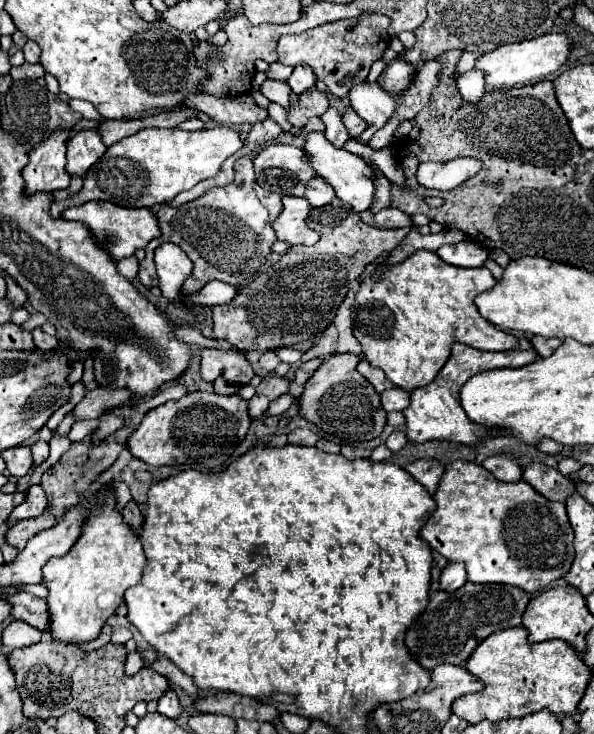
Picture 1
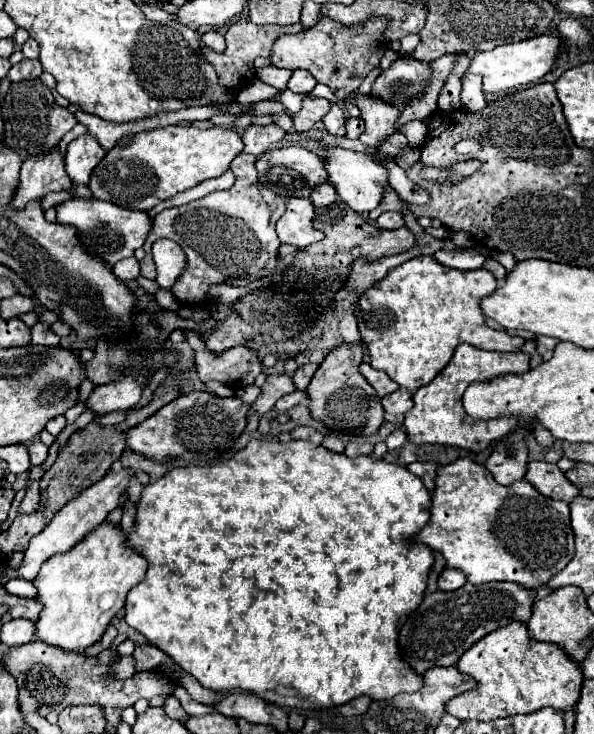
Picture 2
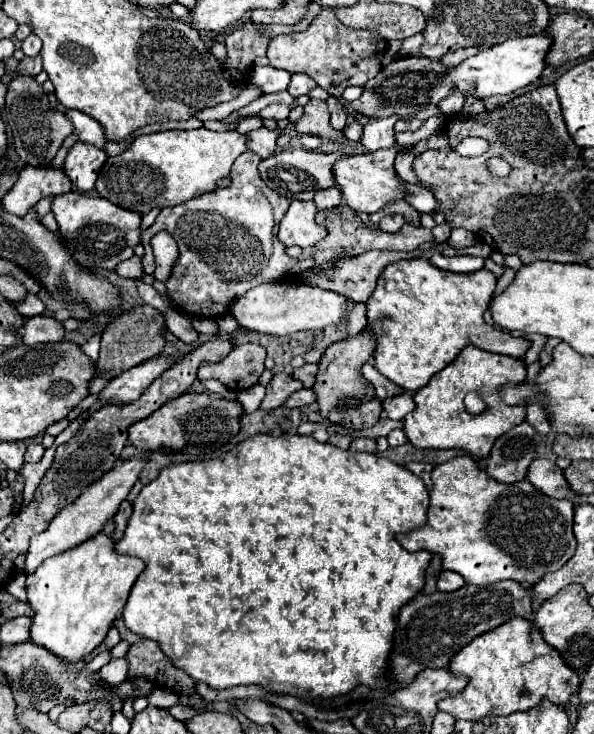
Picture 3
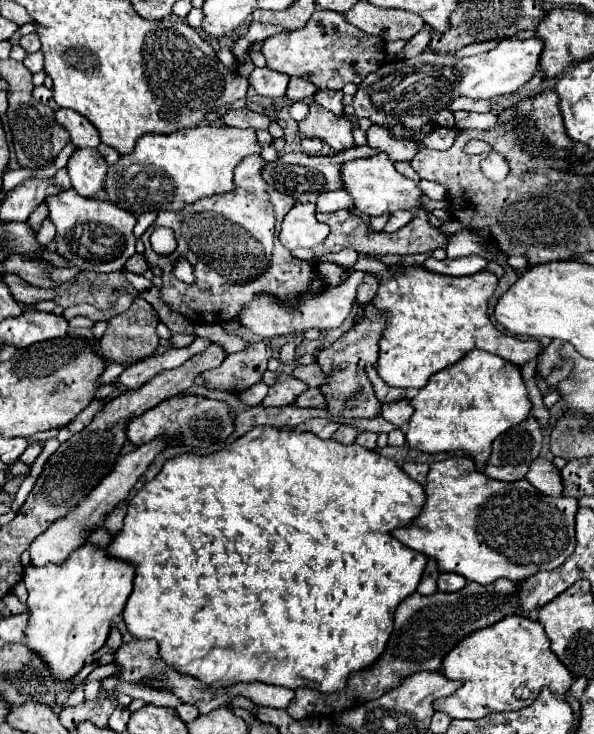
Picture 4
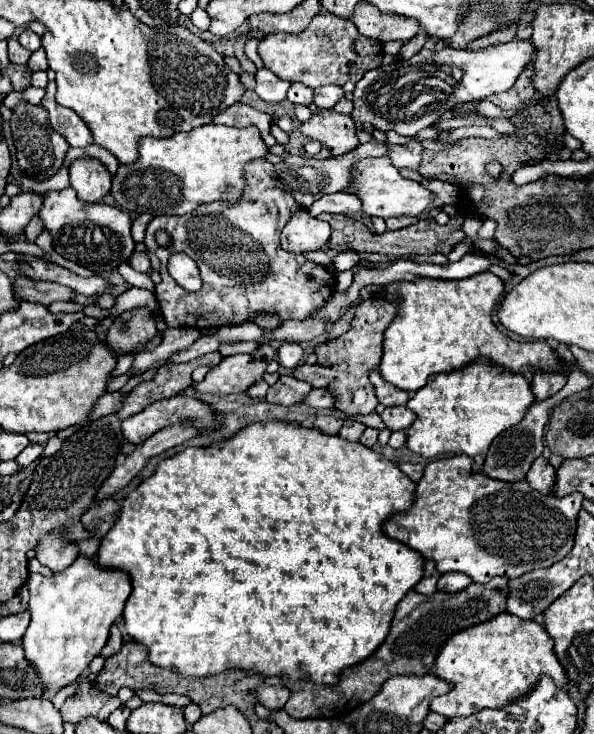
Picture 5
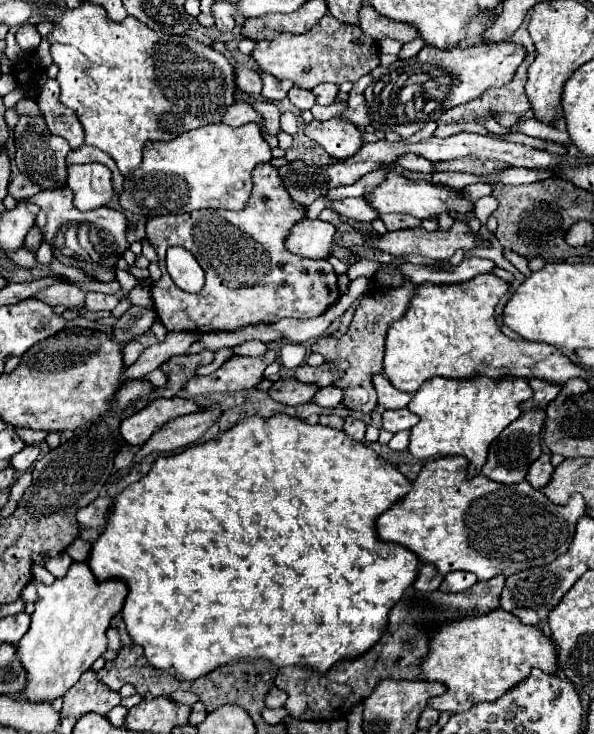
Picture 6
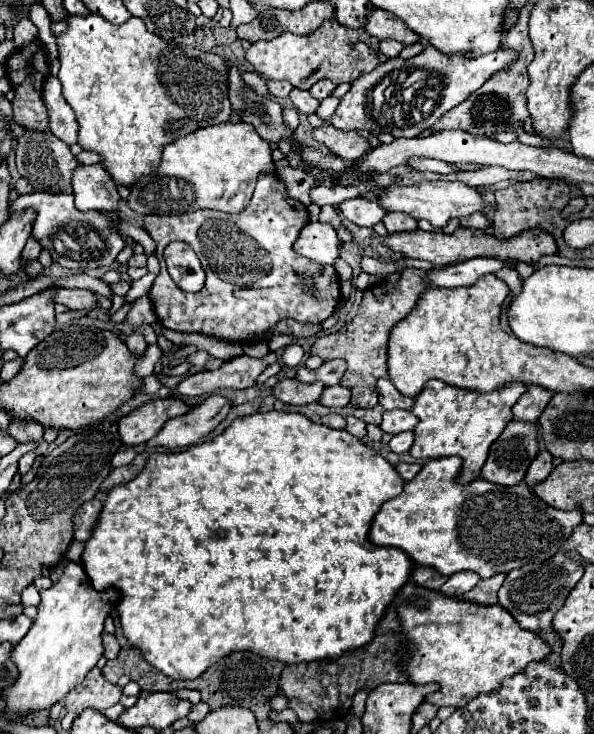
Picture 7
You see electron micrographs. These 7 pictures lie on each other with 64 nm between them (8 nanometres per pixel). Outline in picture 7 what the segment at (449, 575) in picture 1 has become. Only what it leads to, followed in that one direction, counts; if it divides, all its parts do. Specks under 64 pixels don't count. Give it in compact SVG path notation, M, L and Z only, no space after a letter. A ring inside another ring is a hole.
M456 572L444 582L440 592L446 596L462 596L464 592L472 590L478 580L480 576L476 576L476 572Z

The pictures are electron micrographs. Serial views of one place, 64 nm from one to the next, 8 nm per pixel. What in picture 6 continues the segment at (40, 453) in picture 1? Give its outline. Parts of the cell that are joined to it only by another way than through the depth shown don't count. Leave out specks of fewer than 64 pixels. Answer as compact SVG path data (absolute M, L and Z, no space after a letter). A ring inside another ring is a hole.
M32 444L32 446L26 446L22 452L18 452L16 456L12 456L12 466L16 468L16 470L20 470L20 472L26 472L26 470L30 470L32 468L32 464L36 462L36 458L38 458L38 454L40 454L40 448L36 446L36 444Z

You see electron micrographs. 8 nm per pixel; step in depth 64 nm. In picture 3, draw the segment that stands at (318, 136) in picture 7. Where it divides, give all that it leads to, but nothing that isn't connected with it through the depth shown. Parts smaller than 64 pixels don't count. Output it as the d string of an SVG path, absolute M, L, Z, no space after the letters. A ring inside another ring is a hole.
M308 100L308 104L304 106L304 114L300 120L296 120L296 130L300 134L316 134L316 136L324 136L324 138L330 138L332 142L336 144L344 144L346 138L342 132L334 130L330 124L328 124L328 118L330 118L330 112L328 112L328 106L324 100Z

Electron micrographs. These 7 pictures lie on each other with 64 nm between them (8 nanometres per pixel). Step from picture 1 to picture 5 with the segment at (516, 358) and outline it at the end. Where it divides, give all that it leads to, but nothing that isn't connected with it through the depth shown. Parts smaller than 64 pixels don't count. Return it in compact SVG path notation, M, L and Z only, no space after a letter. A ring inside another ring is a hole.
M480 356L464 368L430 376L428 384L408 400L406 406L416 414L416 420L406 430L406 444L426 458L466 454L470 458L482 456L484 464L490 442L502 430L518 424L532 402L534 394L522 374L508 372L490 358Z

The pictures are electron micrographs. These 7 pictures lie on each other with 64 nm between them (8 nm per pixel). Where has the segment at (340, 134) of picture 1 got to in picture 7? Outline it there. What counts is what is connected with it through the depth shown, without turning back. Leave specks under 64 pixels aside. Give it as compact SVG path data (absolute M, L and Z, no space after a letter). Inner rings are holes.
M320 80L320 82L316 82L316 84L310 88L310 94L312 94L314 98L318 98L318 100L324 100L324 98L332 96L334 88L336 88L334 82L330 82L330 80Z

